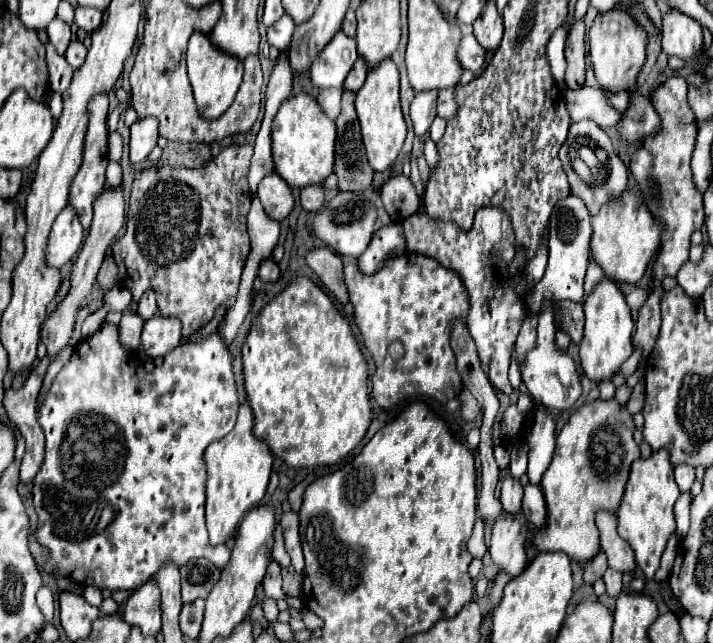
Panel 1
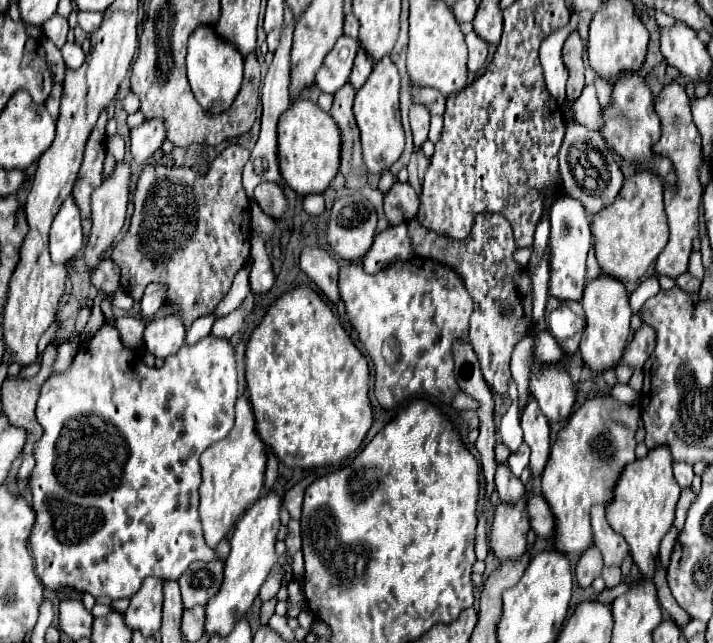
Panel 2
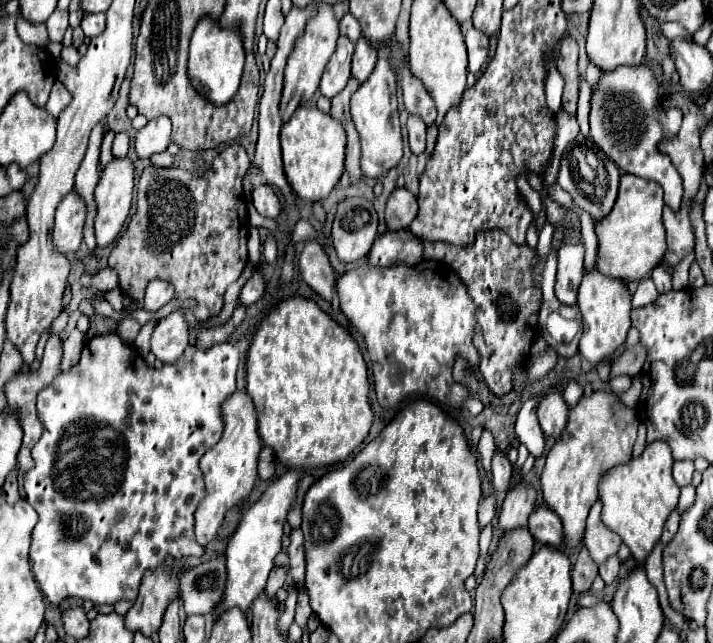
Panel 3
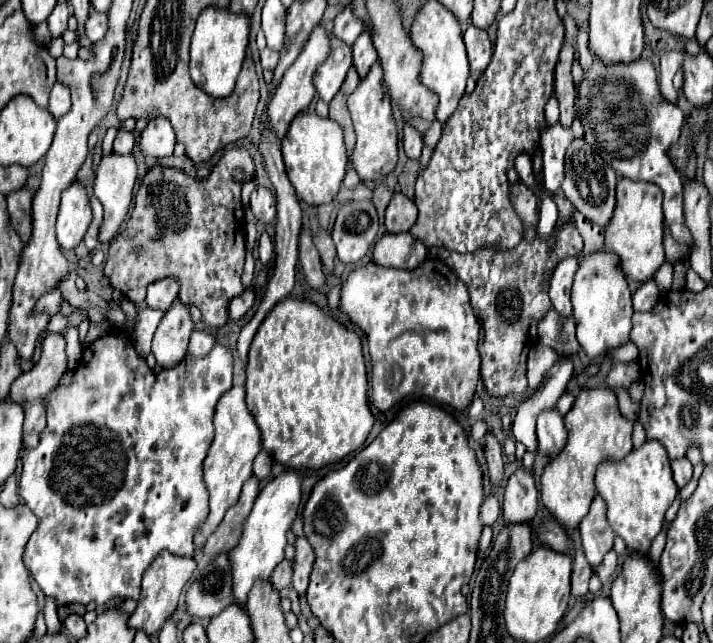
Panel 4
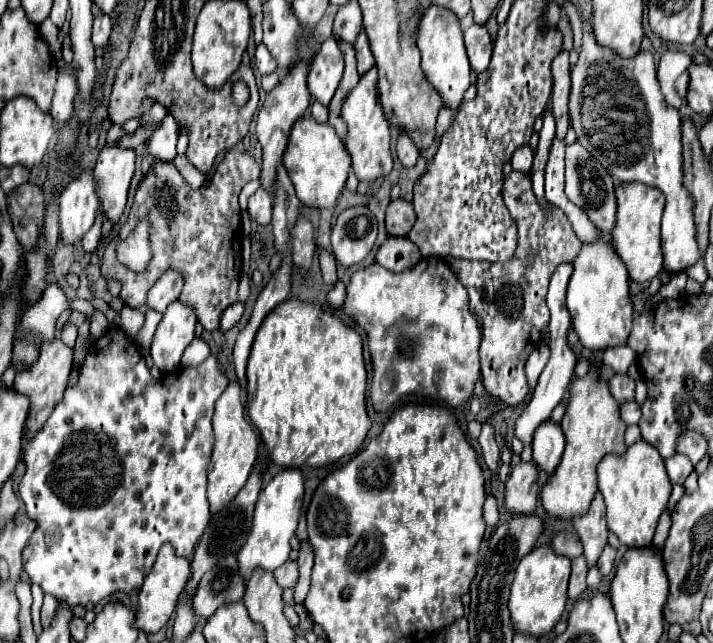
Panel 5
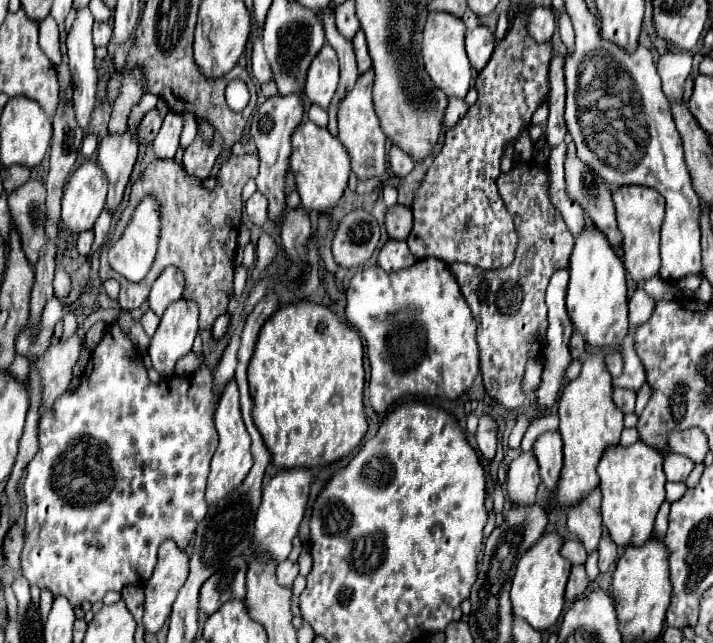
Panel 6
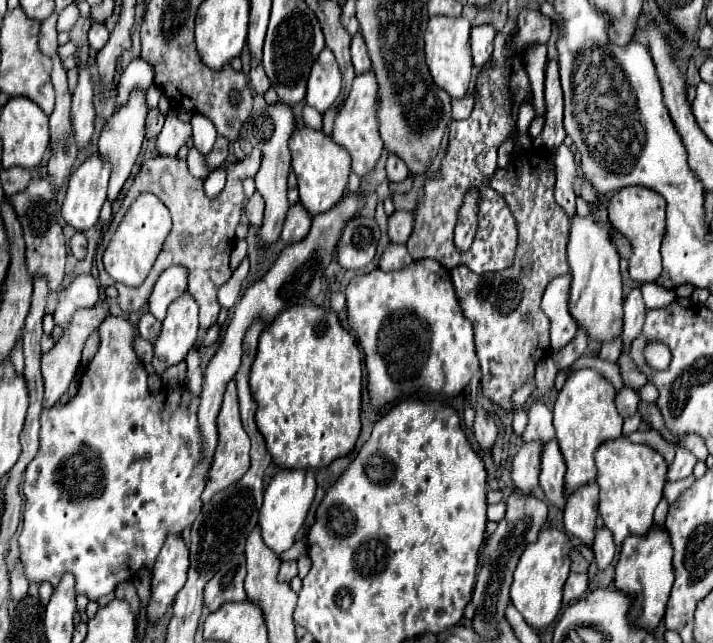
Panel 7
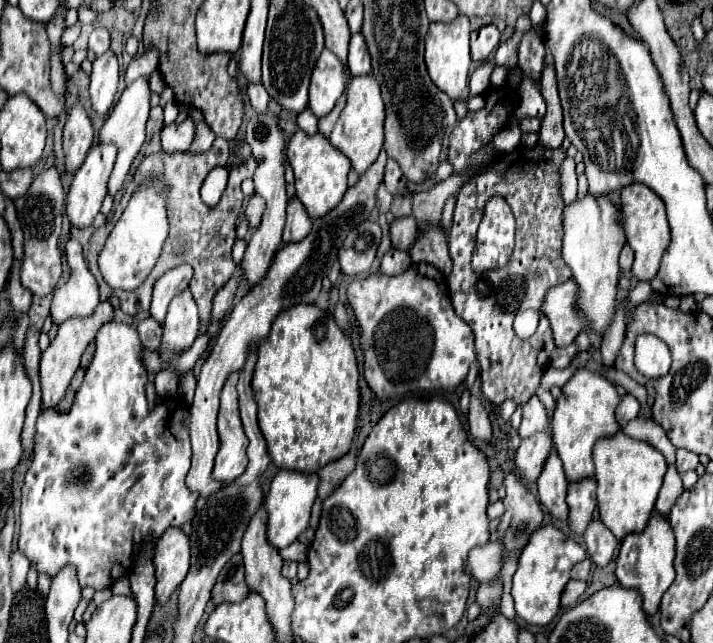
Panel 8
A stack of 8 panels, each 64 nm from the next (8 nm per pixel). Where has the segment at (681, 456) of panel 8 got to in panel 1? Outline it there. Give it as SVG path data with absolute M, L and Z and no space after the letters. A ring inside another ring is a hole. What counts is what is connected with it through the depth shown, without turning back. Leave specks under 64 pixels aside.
M678 464L674 468L674 476L676 476L676 484L678 484L680 492L688 492L694 482L694 468L688 464Z

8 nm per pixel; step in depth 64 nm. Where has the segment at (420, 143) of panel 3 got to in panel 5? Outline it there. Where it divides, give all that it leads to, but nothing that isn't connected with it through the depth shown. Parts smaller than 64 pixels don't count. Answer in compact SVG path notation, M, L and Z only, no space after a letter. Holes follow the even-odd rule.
M402 134L398 138L398 144L396 144L396 158L398 158L398 162L402 162L402 166L404 166L404 162L408 162L406 168L412 168L412 160L418 160L418 154L420 152L416 150L416 146L408 140L406 134Z

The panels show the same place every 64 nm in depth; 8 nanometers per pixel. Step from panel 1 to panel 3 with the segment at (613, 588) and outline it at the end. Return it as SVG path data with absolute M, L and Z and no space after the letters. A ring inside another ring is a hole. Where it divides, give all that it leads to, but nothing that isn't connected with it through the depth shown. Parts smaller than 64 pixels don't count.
M610 556L606 562L602 562L600 566L600 578L606 582L606 584L612 584L616 582L616 576L618 576L618 568L620 568L620 560L618 556Z

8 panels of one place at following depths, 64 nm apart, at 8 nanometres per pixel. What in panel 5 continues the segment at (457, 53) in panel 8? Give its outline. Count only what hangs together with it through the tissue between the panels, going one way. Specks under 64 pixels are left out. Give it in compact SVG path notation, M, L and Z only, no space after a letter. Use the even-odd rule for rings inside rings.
M430 6L420 24L418 32L418 48L422 52L422 70L432 82L432 86L442 94L442 96L464 96L464 92L470 86L470 64L464 48L464 38L462 38L462 28L458 18L448 12L446 8L440 6Z

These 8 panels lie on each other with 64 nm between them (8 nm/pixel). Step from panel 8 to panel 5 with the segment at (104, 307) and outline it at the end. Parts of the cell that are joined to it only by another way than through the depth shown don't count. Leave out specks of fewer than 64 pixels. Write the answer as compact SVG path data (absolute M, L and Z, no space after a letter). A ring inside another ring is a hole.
M52 340L50 344L46 344L40 352L40 358L28 368L28 370L22 370L16 380L14 380L14 390L16 392L22 392L30 398L30 414L28 414L28 420L26 420L26 428L28 428L28 434L36 434L42 424L46 422L46 418L50 416L54 404L62 398L66 386L68 386L68 376L72 372L72 360L74 360L74 348L66 346L62 340Z

